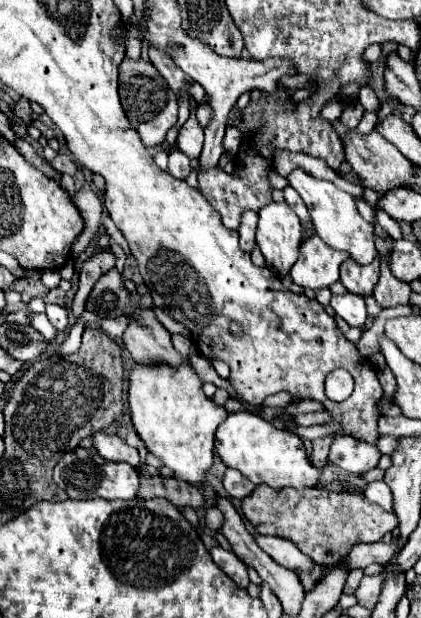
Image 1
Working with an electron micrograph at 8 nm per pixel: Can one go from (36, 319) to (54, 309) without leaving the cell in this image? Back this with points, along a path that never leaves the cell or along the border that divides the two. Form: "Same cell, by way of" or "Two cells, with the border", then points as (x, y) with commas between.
Two cells, with the border (45, 313), (47, 315), (47, 318), (49, 319), (49, 322), (51, 322), (51, 324), (58, 331)

